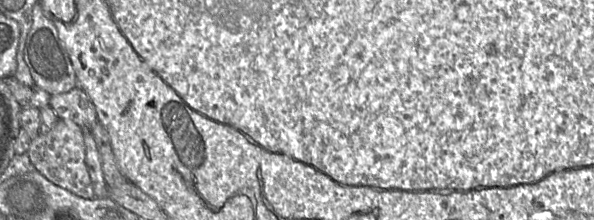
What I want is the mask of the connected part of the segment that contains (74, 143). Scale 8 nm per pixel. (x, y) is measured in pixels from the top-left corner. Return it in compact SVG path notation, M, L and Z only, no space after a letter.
M59 118L47 133L40 133L30 141L27 154L35 169L54 184L85 199L95 198L86 165L83 128L69 119Z

